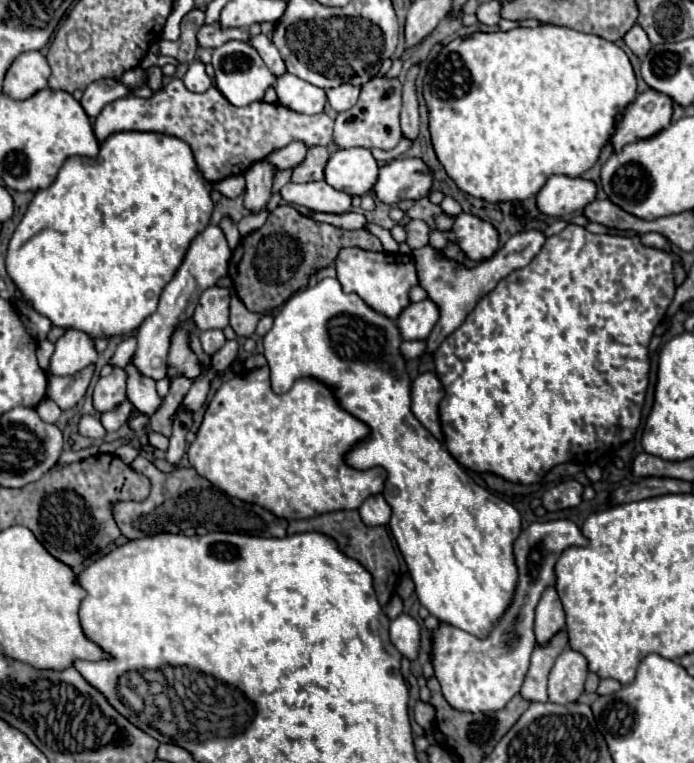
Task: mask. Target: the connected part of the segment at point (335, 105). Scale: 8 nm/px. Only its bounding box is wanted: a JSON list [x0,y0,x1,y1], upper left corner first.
[326,85,360,113]

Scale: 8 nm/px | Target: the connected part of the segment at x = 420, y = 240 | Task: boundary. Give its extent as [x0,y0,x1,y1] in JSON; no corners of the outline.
[404,221,430,249]

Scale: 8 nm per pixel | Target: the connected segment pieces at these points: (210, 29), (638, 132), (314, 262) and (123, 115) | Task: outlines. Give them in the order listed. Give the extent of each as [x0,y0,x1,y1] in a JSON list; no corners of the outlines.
[[198,23,250,49],[610,89,672,153],[228,205,384,313],[94,79,334,181]]

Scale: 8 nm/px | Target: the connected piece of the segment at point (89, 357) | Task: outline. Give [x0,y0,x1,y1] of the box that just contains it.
[50,329,98,375]

